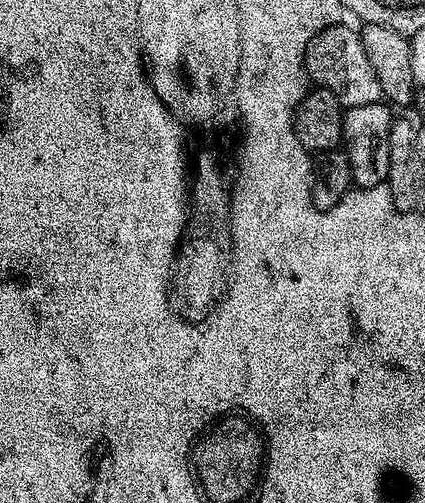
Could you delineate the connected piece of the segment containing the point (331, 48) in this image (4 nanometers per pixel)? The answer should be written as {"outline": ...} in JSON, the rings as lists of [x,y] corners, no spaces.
{"outline":[[[329,23],[309,38],[303,49],[303,64],[310,82],[322,89],[330,89],[345,107],[363,107],[367,103],[381,101],[383,94],[379,79],[363,51],[358,30],[348,29],[345,23]]]}

